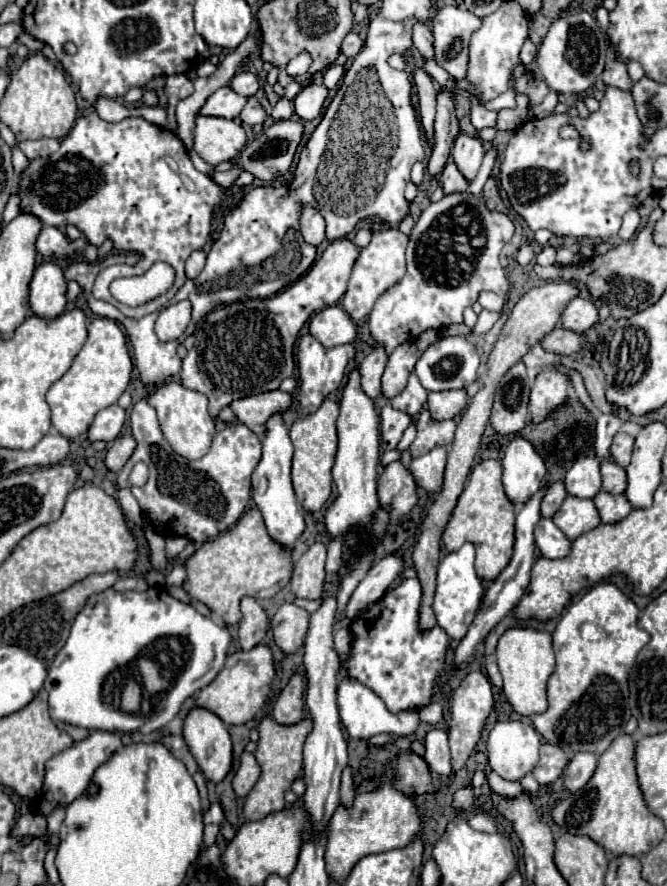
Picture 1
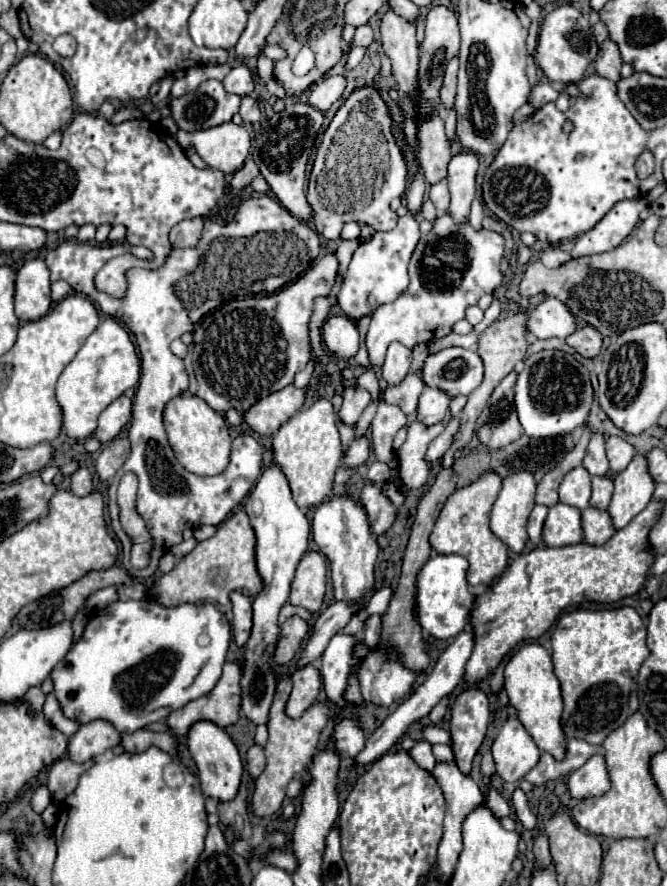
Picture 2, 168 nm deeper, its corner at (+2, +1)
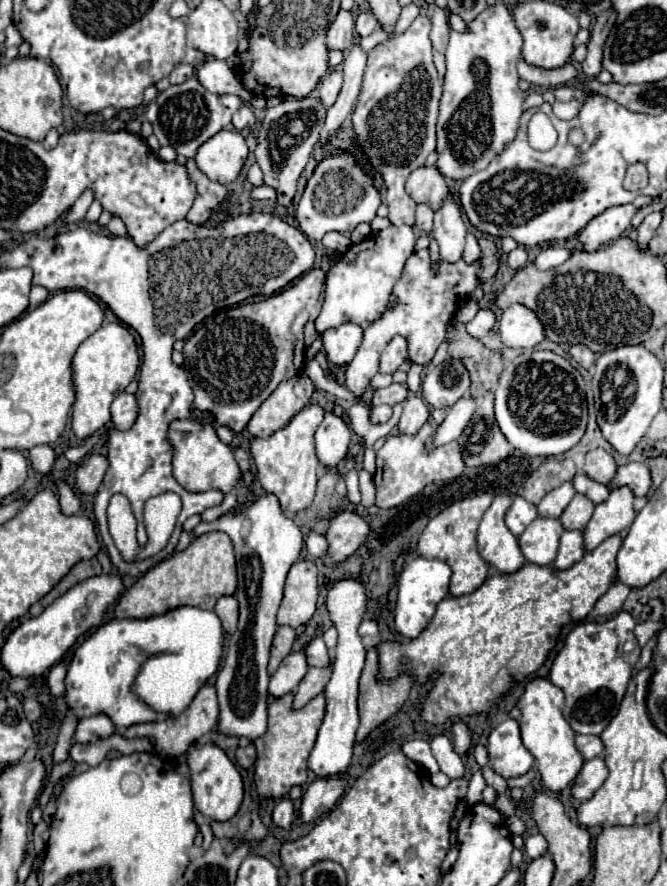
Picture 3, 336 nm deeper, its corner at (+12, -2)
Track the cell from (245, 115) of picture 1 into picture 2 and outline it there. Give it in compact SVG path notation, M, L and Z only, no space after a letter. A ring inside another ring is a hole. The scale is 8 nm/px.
M244 97L242 99L242 105L240 105L240 115L244 119L244 123L258 123L260 117L262 117L262 111L260 111L260 105L254 97Z

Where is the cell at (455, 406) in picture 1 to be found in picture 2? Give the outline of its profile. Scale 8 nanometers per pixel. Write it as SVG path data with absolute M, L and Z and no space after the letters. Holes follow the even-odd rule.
M426 387L420 395L416 421L424 423L424 425L436 425L444 419L448 405L450 405L450 397L446 393L440 393L438 389Z

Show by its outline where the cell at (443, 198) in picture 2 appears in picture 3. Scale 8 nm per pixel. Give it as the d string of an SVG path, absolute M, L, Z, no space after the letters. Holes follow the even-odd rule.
M420 204L416 210L416 226L422 232L430 232L432 230L432 218L434 218L434 210L428 204Z

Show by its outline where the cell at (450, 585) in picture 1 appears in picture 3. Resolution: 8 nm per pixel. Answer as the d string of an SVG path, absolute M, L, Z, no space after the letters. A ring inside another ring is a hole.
M416 556L404 566L398 580L398 602L394 610L394 624L402 636L418 638L426 624L430 624L438 602L448 596L450 576L452 576L450 566L442 560L426 560L422 556Z

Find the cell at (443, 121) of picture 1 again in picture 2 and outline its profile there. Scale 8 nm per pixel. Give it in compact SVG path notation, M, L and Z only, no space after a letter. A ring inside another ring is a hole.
M454 57L448 67L446 67L446 75L444 75L444 85L440 91L442 97L442 105L446 109L450 109L454 105L454 95L456 95L456 73L458 73L458 57Z

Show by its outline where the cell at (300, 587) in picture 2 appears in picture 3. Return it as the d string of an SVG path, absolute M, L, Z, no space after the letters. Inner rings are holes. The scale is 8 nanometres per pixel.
M302 560L292 564L286 586L284 600L278 610L278 624L286 624L298 628L306 624L314 612L318 602L318 570L312 560Z

